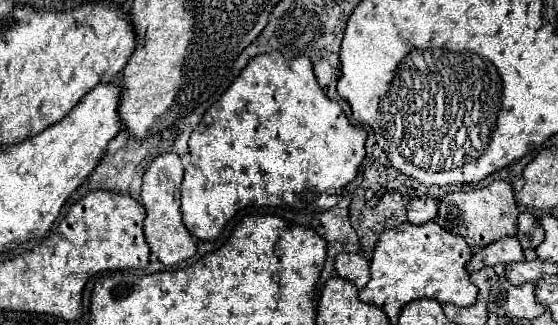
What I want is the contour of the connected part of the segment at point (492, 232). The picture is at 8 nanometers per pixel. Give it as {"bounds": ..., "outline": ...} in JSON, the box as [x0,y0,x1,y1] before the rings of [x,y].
{"bounds":[435,181,519,247],"outline":[[[495,181],[479,191],[447,193],[447,197],[439,201],[439,215],[435,221],[449,233],[461,235],[479,247],[487,247],[503,237],[511,237],[517,233],[517,215],[519,211],[511,183]]]}

